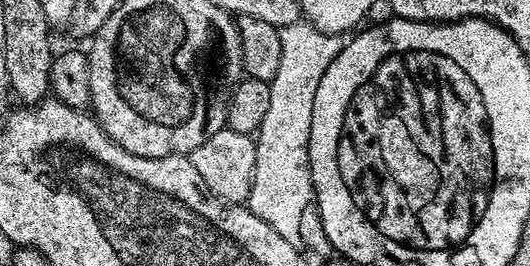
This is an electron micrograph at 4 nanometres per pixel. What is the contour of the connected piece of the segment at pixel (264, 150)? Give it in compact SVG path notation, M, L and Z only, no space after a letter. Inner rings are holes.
M302 18L280 28L278 33L280 67L276 70L276 78L268 81L272 102L268 102L268 114L264 114L264 122L256 133L258 149L248 207L268 222L280 238L297 245L300 217L304 215L304 206L311 204L314 198L314 183L310 177L310 131L316 86L320 86L324 70L328 70L336 54L340 54L344 40L333 32L321 32L315 24Z

